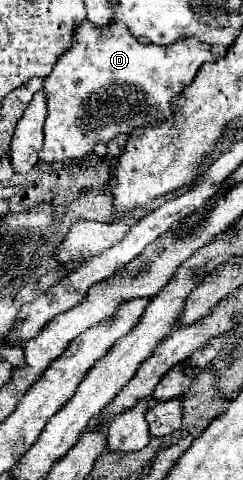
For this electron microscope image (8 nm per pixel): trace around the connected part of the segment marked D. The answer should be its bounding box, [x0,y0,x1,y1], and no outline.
[40,20,212,162]

